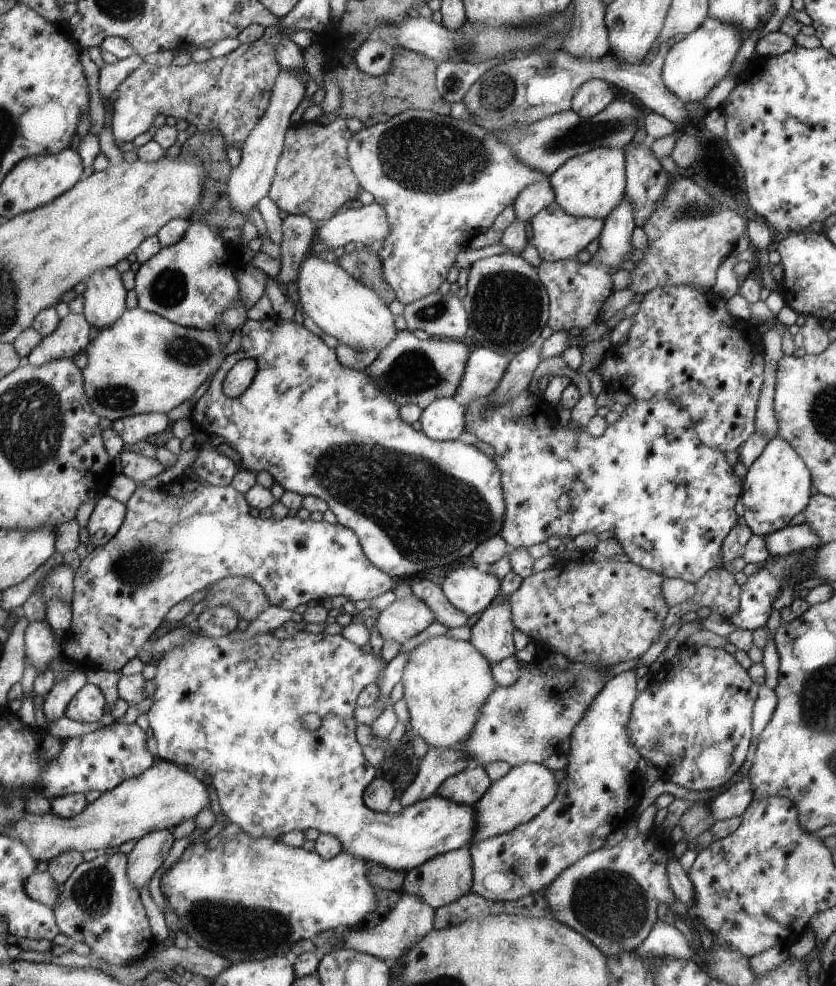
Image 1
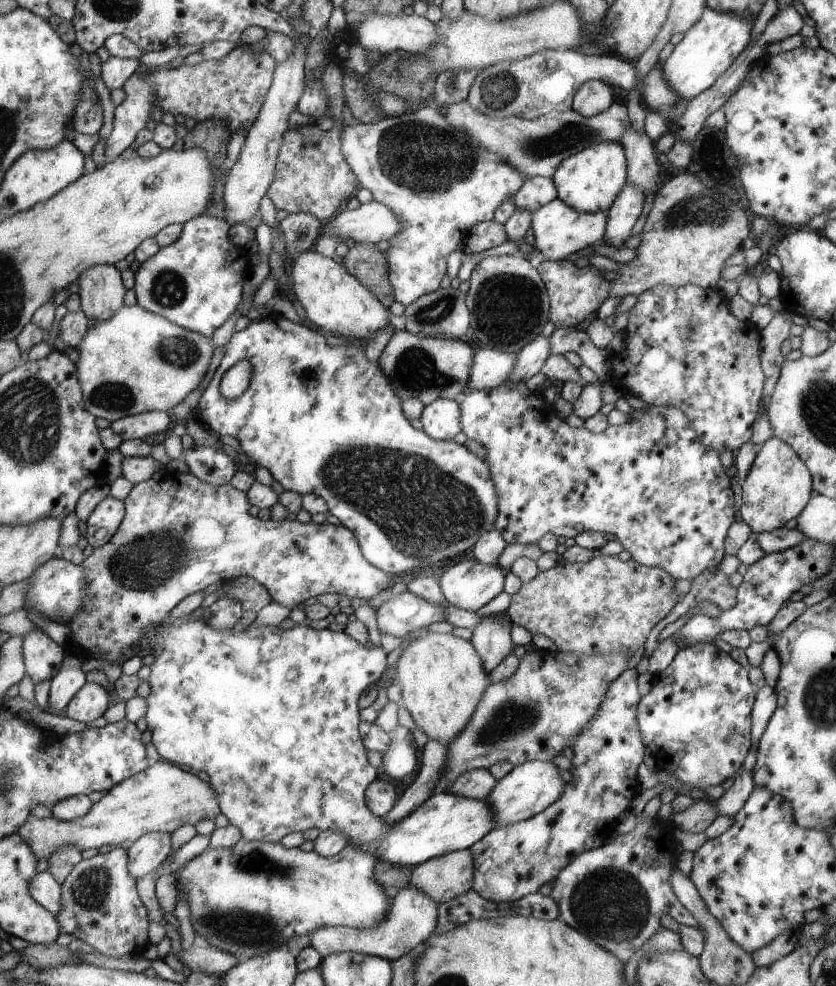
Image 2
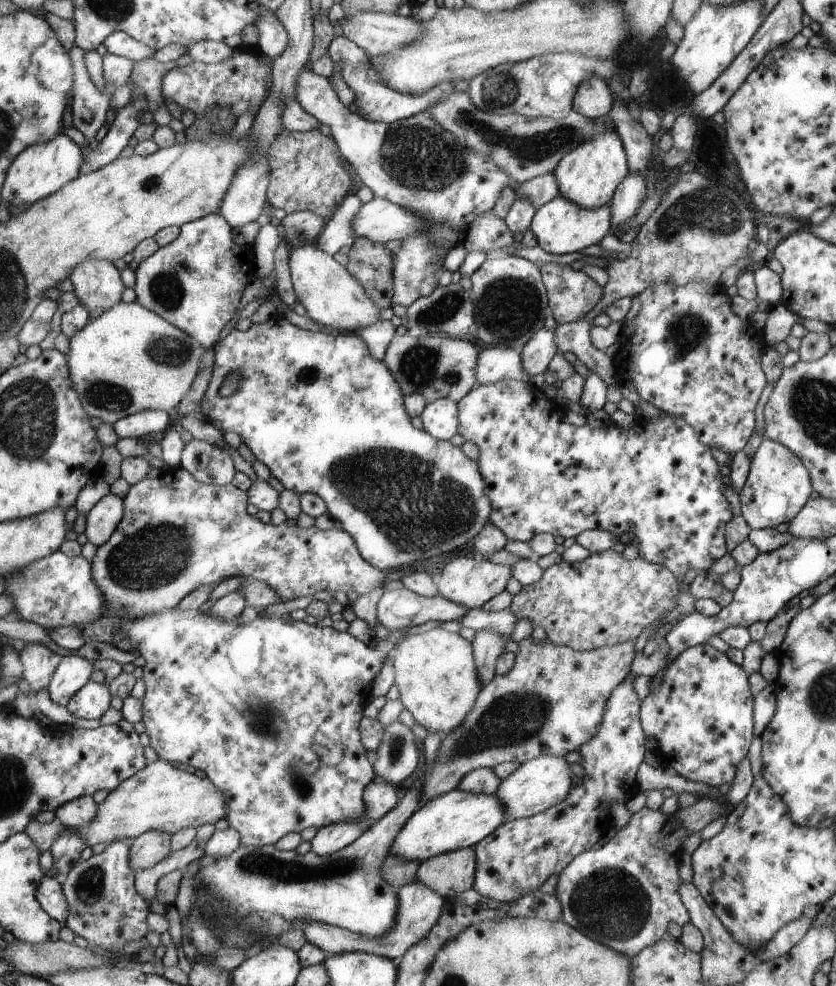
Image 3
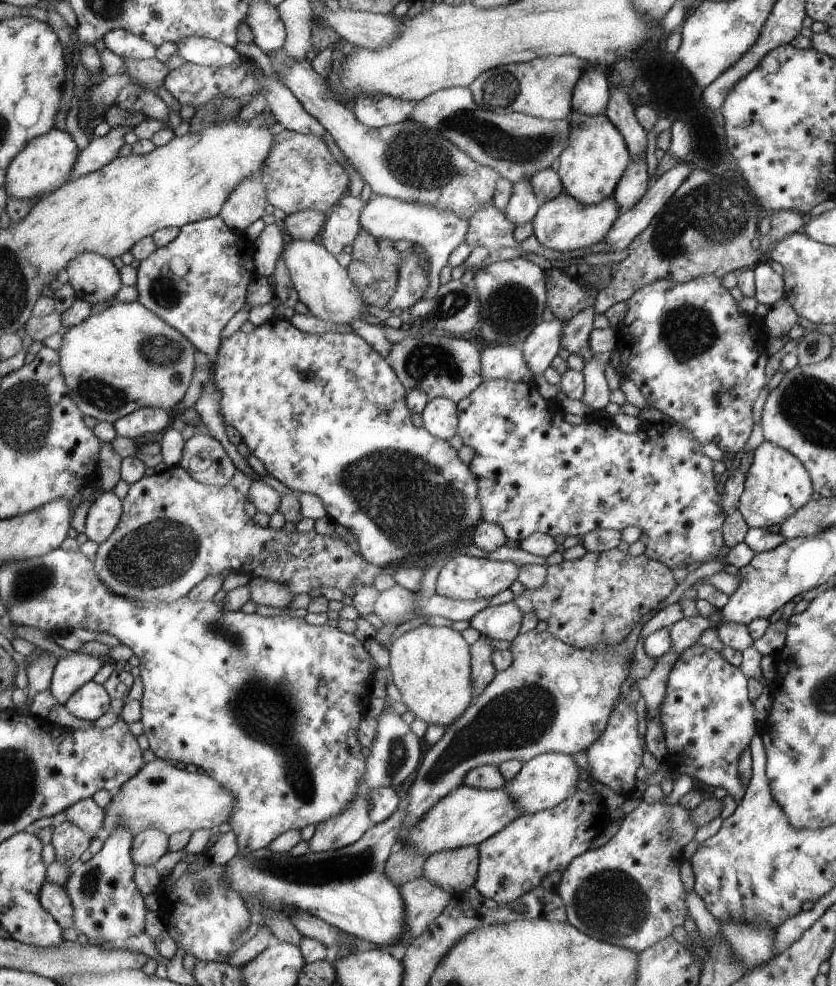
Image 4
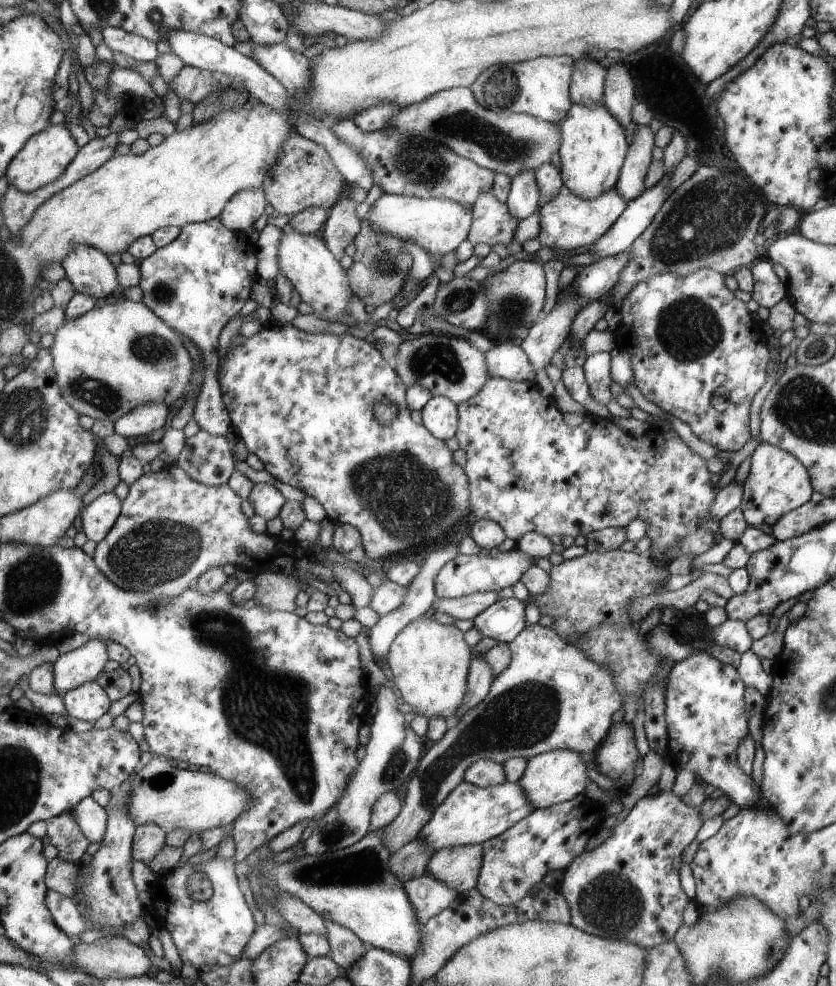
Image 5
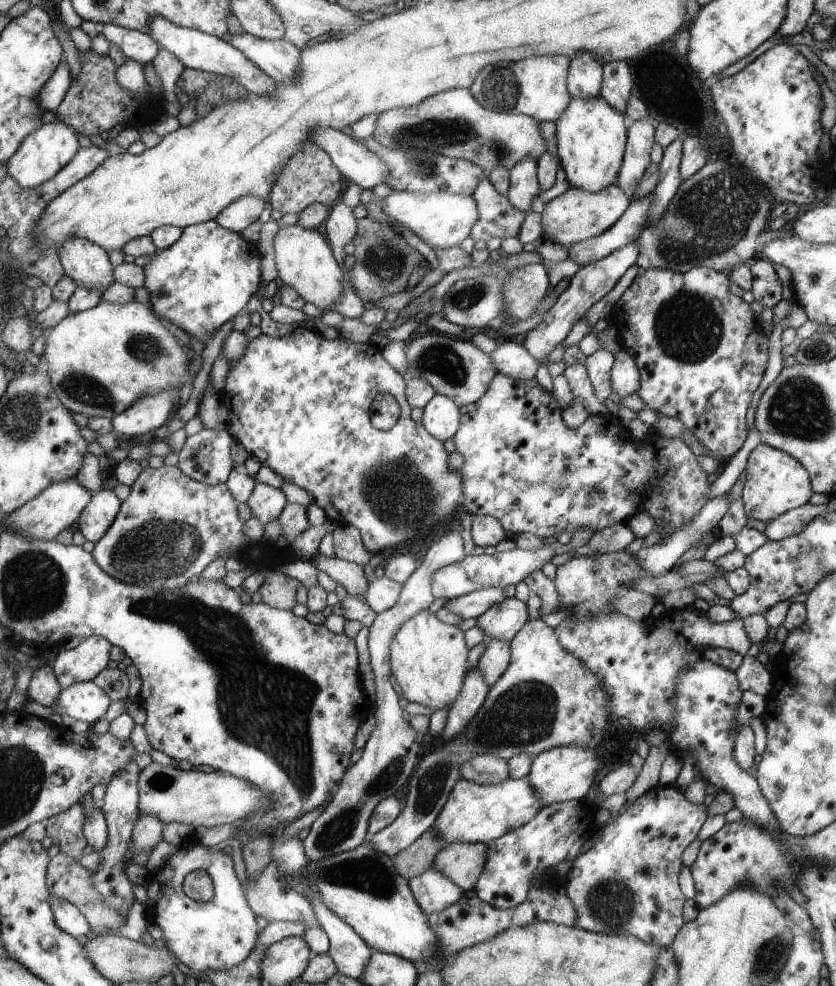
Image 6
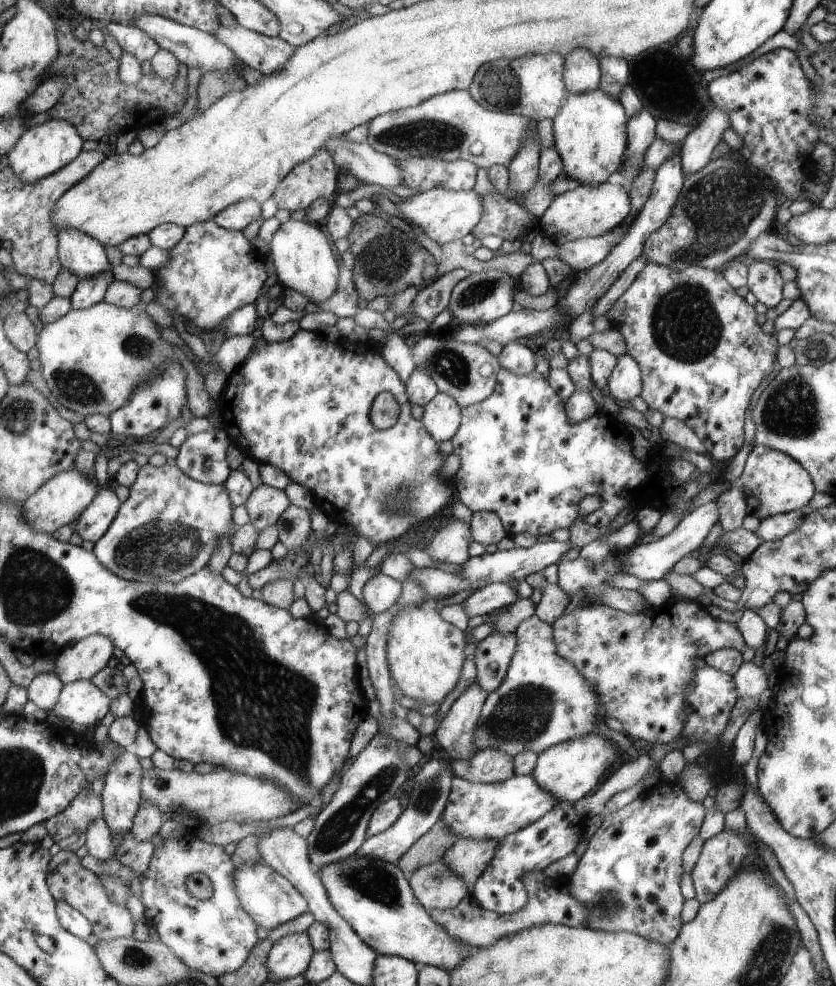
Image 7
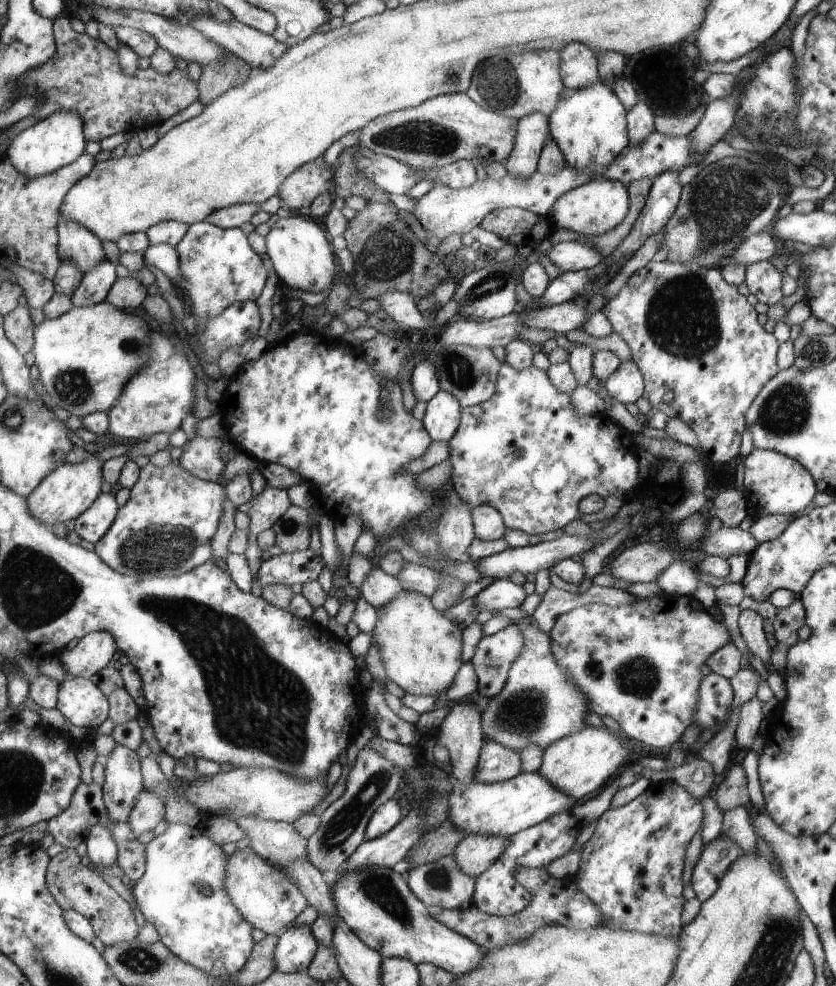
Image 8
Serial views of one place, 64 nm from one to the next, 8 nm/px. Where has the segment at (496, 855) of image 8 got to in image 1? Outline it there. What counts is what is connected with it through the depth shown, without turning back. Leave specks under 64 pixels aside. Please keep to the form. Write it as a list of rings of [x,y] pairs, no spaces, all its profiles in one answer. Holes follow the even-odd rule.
[[[467,846],[438,855],[404,874],[401,891],[419,896],[428,906],[437,909],[457,901],[472,889],[472,860]]]

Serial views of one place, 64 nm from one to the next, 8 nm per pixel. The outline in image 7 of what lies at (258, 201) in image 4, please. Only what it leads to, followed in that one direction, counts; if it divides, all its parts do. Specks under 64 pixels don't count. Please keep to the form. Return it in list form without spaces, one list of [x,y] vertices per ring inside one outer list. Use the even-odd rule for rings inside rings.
[[[245,199],[226,206],[210,220],[227,230],[241,230],[251,221],[255,221],[260,214],[261,203],[257,200]]]

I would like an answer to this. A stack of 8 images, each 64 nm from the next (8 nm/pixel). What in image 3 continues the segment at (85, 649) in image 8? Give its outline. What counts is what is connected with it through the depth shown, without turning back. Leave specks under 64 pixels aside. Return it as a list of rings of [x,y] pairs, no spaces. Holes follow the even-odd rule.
[[[69,655],[63,657],[57,672],[48,686],[50,698],[61,706],[67,706],[90,680],[95,666],[87,658]]]

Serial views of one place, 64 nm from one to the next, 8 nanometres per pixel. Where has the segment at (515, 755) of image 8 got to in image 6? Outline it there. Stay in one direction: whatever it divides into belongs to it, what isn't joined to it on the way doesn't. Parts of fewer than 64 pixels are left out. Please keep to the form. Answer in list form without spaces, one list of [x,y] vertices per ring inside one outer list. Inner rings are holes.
[[[478,754],[461,766],[460,774],[463,779],[480,785],[499,784],[508,778],[508,762],[495,756]]]

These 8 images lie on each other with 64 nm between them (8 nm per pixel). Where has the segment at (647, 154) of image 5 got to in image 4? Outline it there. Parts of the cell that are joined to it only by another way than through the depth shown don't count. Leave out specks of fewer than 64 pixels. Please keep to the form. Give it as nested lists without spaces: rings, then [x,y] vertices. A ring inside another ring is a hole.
[[[637,156],[637,158],[630,158],[628,166],[619,180],[619,184],[616,185],[615,192],[612,193],[612,197],[616,199],[619,207],[617,216],[627,212],[631,206],[635,206],[647,190],[645,157]]]

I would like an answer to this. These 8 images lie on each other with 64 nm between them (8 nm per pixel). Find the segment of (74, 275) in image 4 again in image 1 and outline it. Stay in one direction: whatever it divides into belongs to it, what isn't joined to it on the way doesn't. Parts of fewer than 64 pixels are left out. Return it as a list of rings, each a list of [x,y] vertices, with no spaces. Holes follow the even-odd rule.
[[[117,268],[98,269],[85,281],[84,314],[98,330],[112,326],[125,313],[125,286]]]

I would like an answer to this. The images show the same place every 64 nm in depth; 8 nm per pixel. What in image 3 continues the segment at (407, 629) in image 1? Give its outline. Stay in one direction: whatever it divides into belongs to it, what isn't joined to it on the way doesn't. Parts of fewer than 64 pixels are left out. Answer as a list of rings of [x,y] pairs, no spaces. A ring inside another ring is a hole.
[[[405,587],[385,591],[375,607],[377,622],[391,632],[429,621],[457,621],[468,610],[441,596],[425,598]]]

